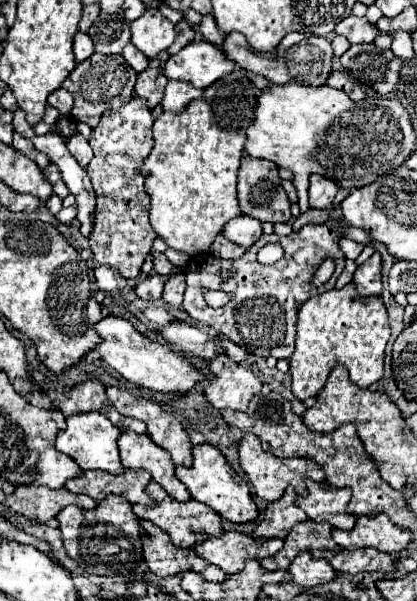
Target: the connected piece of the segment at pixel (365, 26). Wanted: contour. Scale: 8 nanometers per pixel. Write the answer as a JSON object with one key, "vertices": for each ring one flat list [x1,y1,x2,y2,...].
{"vertices":[[348,16,342,22,336,24,336,34,342,34,350,40,350,44,364,44,364,42,374,42,378,36,378,26,368,22,366,16]]}

